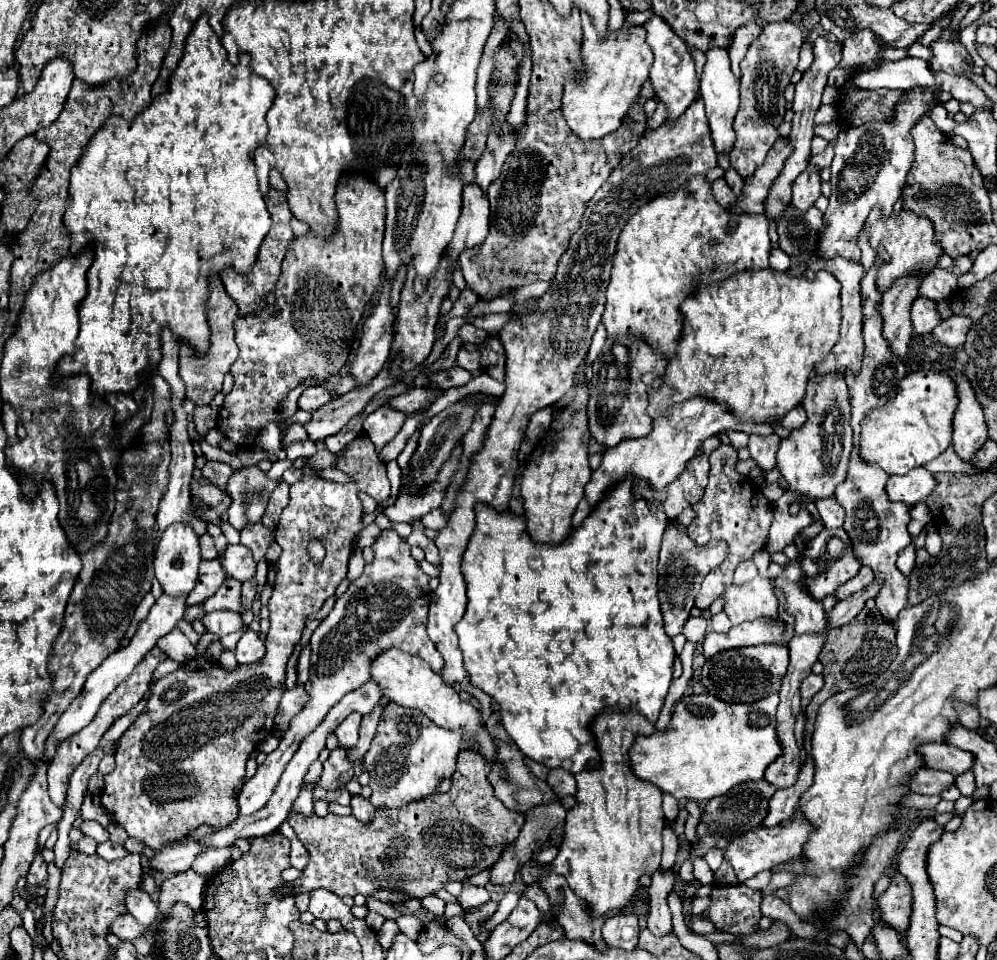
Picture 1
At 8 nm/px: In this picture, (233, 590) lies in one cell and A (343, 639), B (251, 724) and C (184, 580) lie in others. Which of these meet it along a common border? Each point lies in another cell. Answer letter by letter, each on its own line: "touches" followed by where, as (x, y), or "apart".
A: apart
B: apart
C: apart

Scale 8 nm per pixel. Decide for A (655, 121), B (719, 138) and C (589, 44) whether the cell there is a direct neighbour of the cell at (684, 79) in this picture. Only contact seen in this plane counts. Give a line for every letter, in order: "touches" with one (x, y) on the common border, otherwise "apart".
A: touches (666, 109)
B: touches (699, 86)
C: touches (651, 51)

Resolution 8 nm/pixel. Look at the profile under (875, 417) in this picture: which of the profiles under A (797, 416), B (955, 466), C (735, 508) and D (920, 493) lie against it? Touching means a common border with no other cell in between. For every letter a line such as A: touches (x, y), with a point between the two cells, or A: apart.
A: apart
B: touches (938, 454)
C: apart
D: touches (907, 471)

